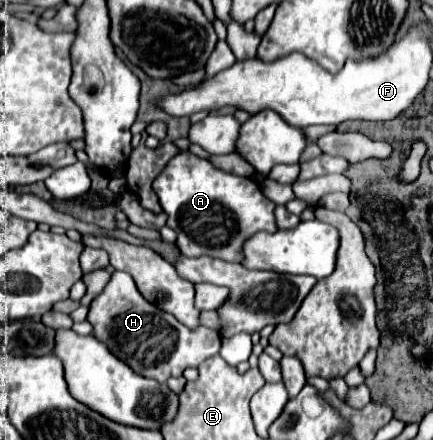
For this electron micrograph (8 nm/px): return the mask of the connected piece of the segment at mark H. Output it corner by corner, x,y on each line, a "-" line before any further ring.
114,272
100,296
90,304
88,322
94,326
94,336
108,346
108,350
126,362
142,376
166,382
170,376
182,376
188,366
198,366
220,350
220,334
206,326
190,330
172,314
158,310
142,298
134,280
126,272

